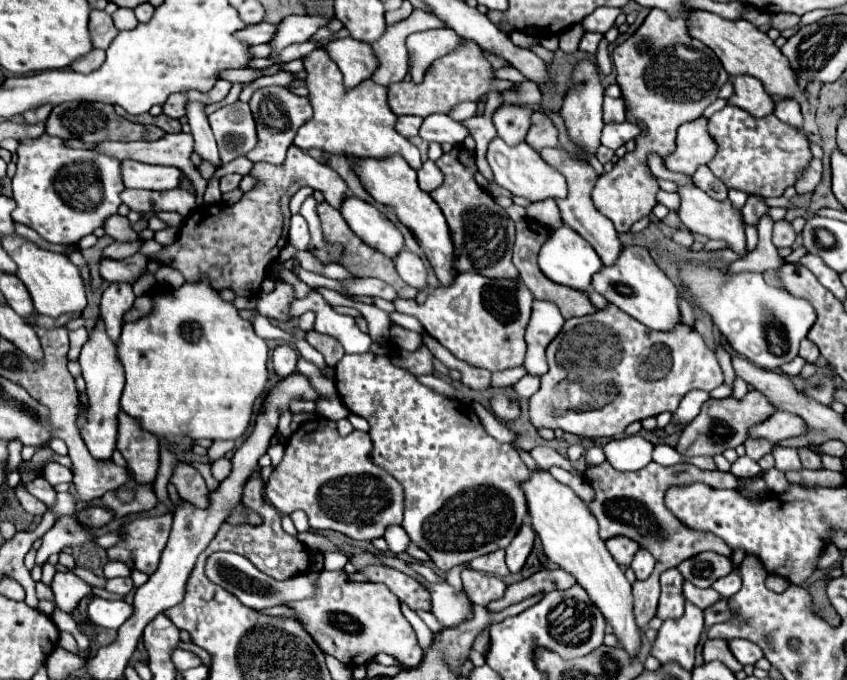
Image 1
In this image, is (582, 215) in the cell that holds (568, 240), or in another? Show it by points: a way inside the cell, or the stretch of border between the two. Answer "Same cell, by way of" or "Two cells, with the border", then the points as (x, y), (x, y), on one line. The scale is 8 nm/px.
Two cells, with the border (564, 224), (573, 231), (577, 231), (583, 239), (586, 239), (586, 242), (590, 243), (590, 246), (597, 252), (598, 258), (601, 258), (604, 266)

